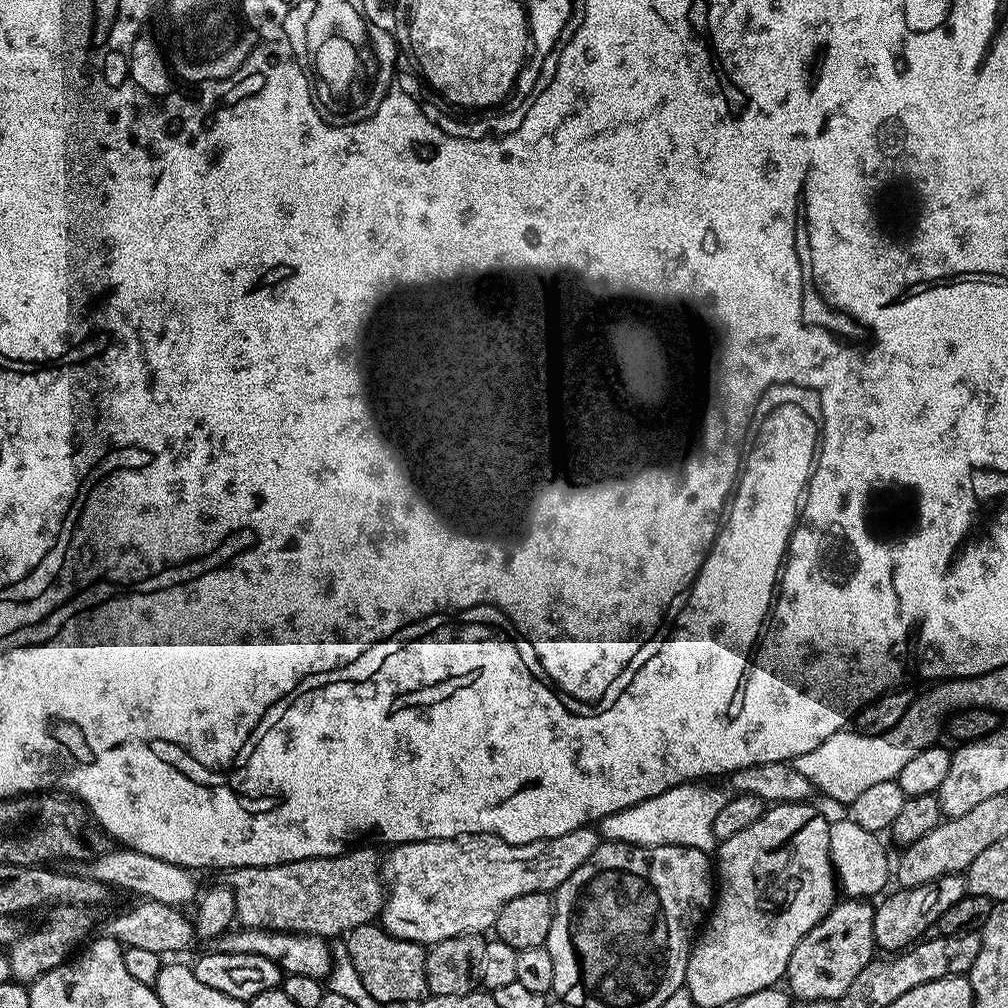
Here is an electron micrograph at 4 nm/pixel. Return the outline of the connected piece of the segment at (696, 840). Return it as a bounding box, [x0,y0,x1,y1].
[599,782,726,853]

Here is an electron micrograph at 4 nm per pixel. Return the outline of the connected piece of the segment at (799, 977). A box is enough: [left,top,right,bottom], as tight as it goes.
[786,898,877,1002]

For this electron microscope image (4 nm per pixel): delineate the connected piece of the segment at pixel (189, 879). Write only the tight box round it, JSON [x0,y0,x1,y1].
[74,846,197,909]

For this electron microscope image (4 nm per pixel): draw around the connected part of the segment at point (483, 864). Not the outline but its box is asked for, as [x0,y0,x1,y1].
[382,826,597,946]

